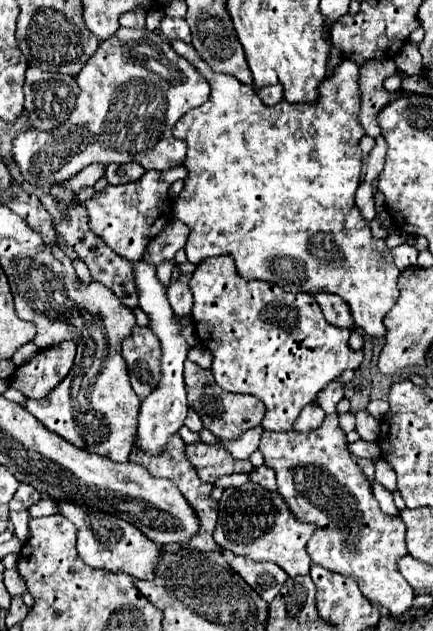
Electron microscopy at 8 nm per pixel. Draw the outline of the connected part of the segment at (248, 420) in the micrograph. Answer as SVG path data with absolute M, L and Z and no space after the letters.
M186 360L184 362L184 380L186 380L186 392L188 392L188 404L190 408L196 408L196 412L202 418L202 424L220 440L220 442L232 442L236 440L242 432L256 428L264 414L266 414L266 406L256 400L254 396L242 396L242 394L232 394L232 392L224 392L210 370L200 368L198 364Z

